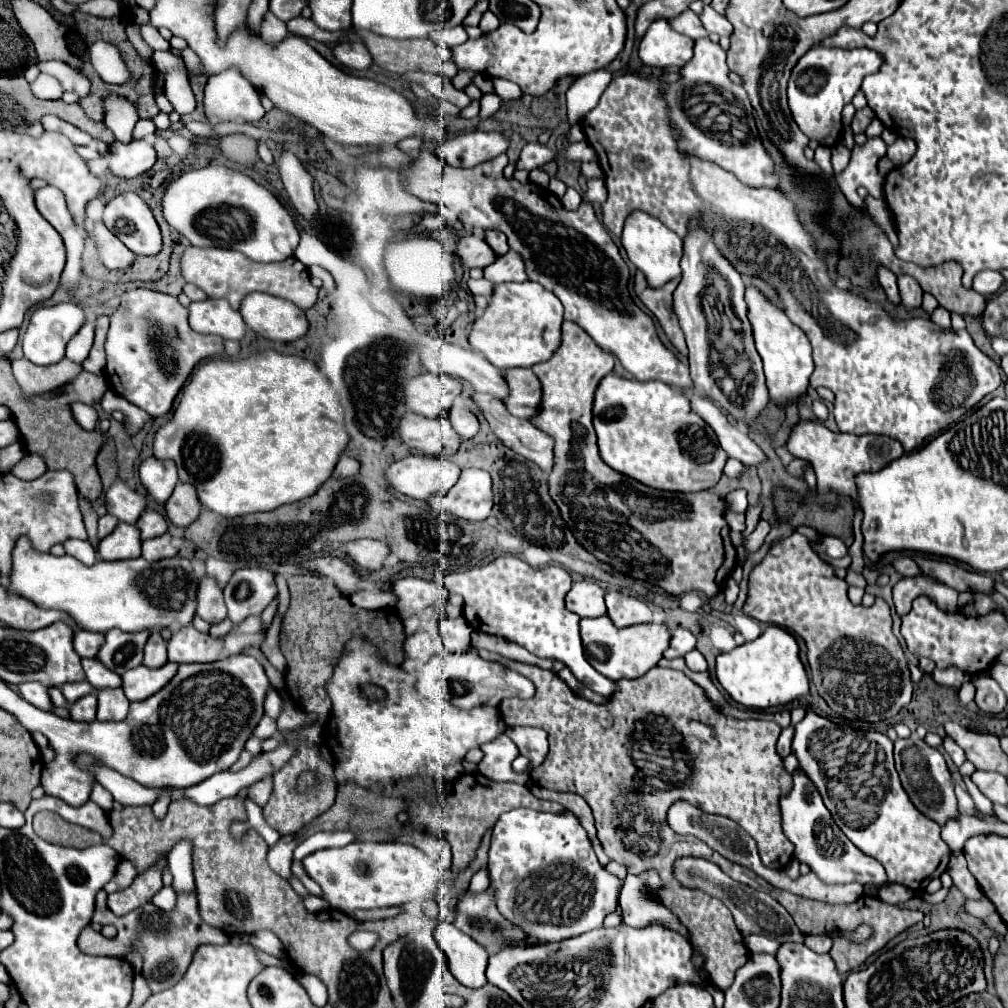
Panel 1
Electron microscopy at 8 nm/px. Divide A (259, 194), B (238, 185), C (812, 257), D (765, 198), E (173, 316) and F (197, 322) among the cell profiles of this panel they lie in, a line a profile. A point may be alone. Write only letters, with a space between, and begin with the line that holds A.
A B
C D
E
F

